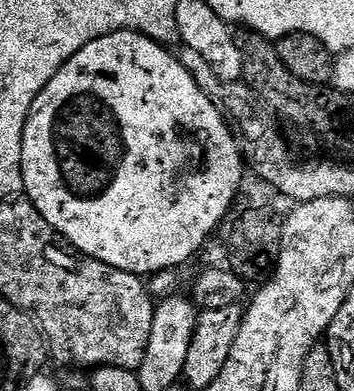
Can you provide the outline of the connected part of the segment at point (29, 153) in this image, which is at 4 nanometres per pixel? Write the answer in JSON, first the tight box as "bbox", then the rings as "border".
{"bbox":[21,31,245,277],"border":[[[118,31],[97,37],[97,41],[89,41],[89,45],[71,58],[57,73],[57,77],[45,85],[45,89],[41,89],[37,101],[33,101],[21,141],[23,190],[37,213],[41,213],[52,229],[68,239],[81,254],[140,277],[179,269],[182,263],[189,262],[206,245],[207,238],[218,229],[219,222],[230,213],[239,195],[239,186],[243,183],[243,171],[245,175],[243,152],[230,125],[221,117],[217,105],[213,105],[213,101],[209,101],[209,97],[197,89],[197,81],[189,77],[189,69],[181,65],[178,54],[171,52],[170,55],[167,51],[170,50],[164,44],[140,31]]]}

